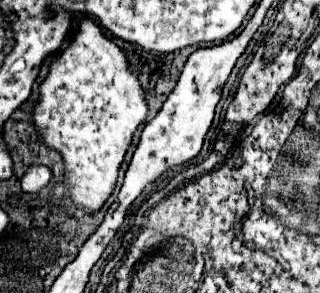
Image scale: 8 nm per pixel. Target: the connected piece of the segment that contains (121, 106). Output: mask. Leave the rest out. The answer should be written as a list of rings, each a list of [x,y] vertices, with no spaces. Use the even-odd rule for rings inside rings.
[[[82,18],[78,28],[72,34],[70,46],[50,64],[46,80],[40,84],[40,96],[34,104],[34,128],[38,138],[52,150],[60,152],[64,160],[64,180],[54,184],[52,200],[56,206],[62,206],[62,200],[70,200],[76,206],[86,208],[88,214],[98,212],[108,196],[114,192],[114,184],[118,178],[118,168],[124,160],[124,154],[130,146],[132,134],[138,124],[142,124],[148,116],[148,104],[144,96],[144,88],[138,80],[138,74],[132,72],[128,56],[122,48],[118,48],[112,40],[108,40],[102,28],[92,18]]]

